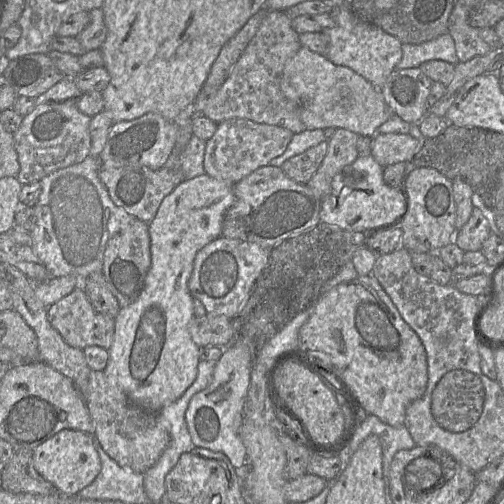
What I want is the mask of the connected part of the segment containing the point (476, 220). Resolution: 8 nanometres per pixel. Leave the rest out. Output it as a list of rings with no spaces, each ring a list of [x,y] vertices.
[[[474,207],[467,223],[457,230],[453,242],[464,252],[478,251],[490,233],[487,219],[479,208]]]

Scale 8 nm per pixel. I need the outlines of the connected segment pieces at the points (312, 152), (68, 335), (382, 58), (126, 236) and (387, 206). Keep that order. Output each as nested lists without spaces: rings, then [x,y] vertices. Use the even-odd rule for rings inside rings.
[[[323,141],[303,153],[286,160],[280,167],[284,174],[293,181],[306,184],[322,163],[328,150],[328,142]]]
[[[78,285],[71,293],[47,308],[47,318],[54,329],[71,347],[83,350],[88,346],[99,346],[108,350],[114,339],[115,319],[97,312],[90,303],[82,285]]]
[[[347,4],[330,14],[334,26],[322,31],[330,41],[326,57],[335,65],[349,67],[381,90],[402,58],[402,43],[380,27],[360,20]]]
[[[135,218],[127,227],[109,239],[103,256],[102,272],[110,290],[118,300],[120,309],[137,300],[144,287],[145,277],[150,266],[148,223]]]
[[[367,155],[358,156],[333,177],[329,193],[321,201],[319,219],[344,230],[370,233],[396,225],[404,214],[402,188],[388,186],[383,180],[383,168]]]

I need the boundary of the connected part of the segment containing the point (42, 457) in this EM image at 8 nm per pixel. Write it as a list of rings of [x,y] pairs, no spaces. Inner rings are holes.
[[[64,429],[37,446],[33,451],[35,470],[64,496],[76,496],[90,485],[101,471],[96,441],[83,431]]]

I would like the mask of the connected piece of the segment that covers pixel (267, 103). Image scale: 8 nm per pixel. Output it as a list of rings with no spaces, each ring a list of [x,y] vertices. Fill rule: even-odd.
[[[267,11],[262,24],[234,65],[219,90],[207,100],[201,114],[215,123],[241,118],[256,123],[277,125],[293,133],[306,130],[298,103],[288,99],[280,88],[284,65],[302,47],[299,34],[284,11]]]

